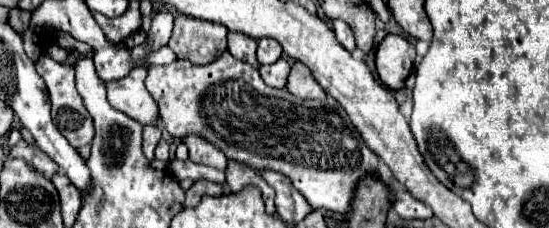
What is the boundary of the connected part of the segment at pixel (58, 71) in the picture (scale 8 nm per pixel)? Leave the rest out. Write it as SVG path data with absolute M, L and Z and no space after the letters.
M43 55L37 61L37 73L43 77L43 81L47 83L47 91L49 91L49 99L51 99L51 115L53 119L59 113L59 131L61 135L77 149L81 145L89 145L93 135L95 135L95 127L93 127L93 119L87 113L81 95L75 89L75 69L69 63L57 63L51 57Z

